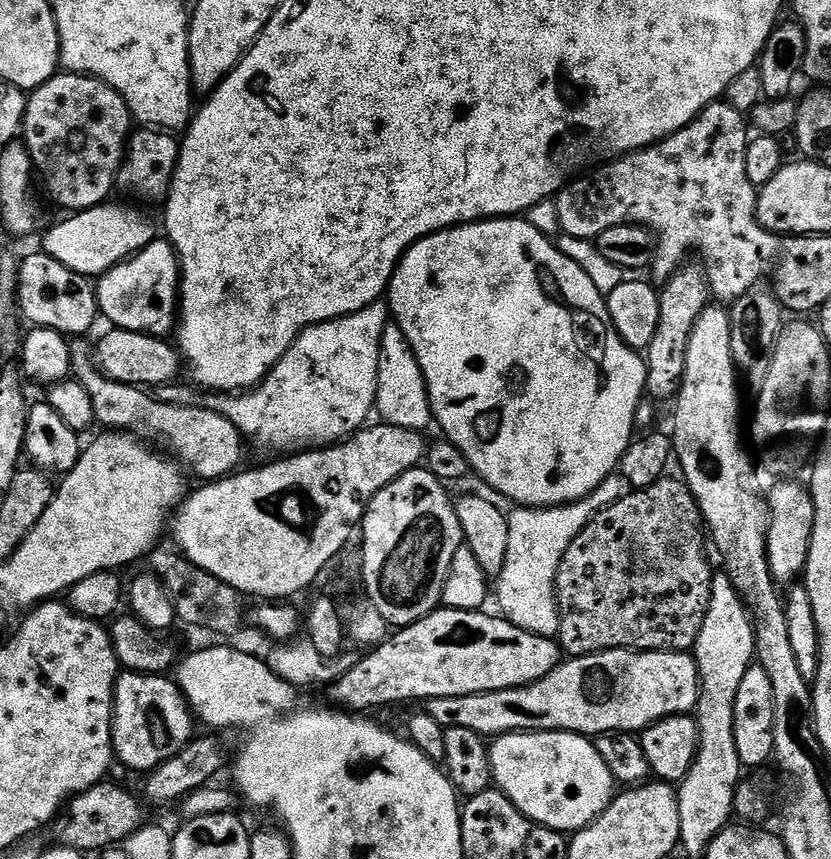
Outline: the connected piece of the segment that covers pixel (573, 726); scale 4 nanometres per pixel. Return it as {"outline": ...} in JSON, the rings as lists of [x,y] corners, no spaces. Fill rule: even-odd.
{"outline":[[[608,648],[605,652],[565,659],[533,684],[523,684],[520,688],[462,694],[454,698],[430,698],[426,702],[426,710],[443,729],[474,730],[485,738],[503,736],[506,732],[577,732],[579,736],[595,738],[605,734],[639,734],[667,716],[691,713],[696,706],[699,688],[696,662],[688,652],[638,652],[627,648]]]}

